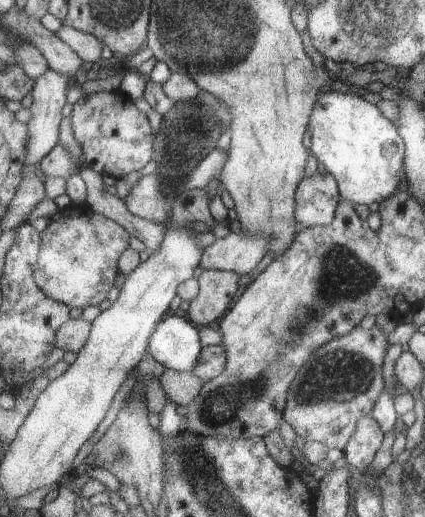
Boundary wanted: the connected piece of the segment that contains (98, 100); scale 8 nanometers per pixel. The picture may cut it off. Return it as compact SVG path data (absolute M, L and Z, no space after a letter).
M120 91L86 94L78 103L73 104L70 117L74 135L82 148L83 164L101 175L124 181L126 173L140 171L155 156L155 149L152 149L154 129L150 127L146 115L134 107L132 99Z

